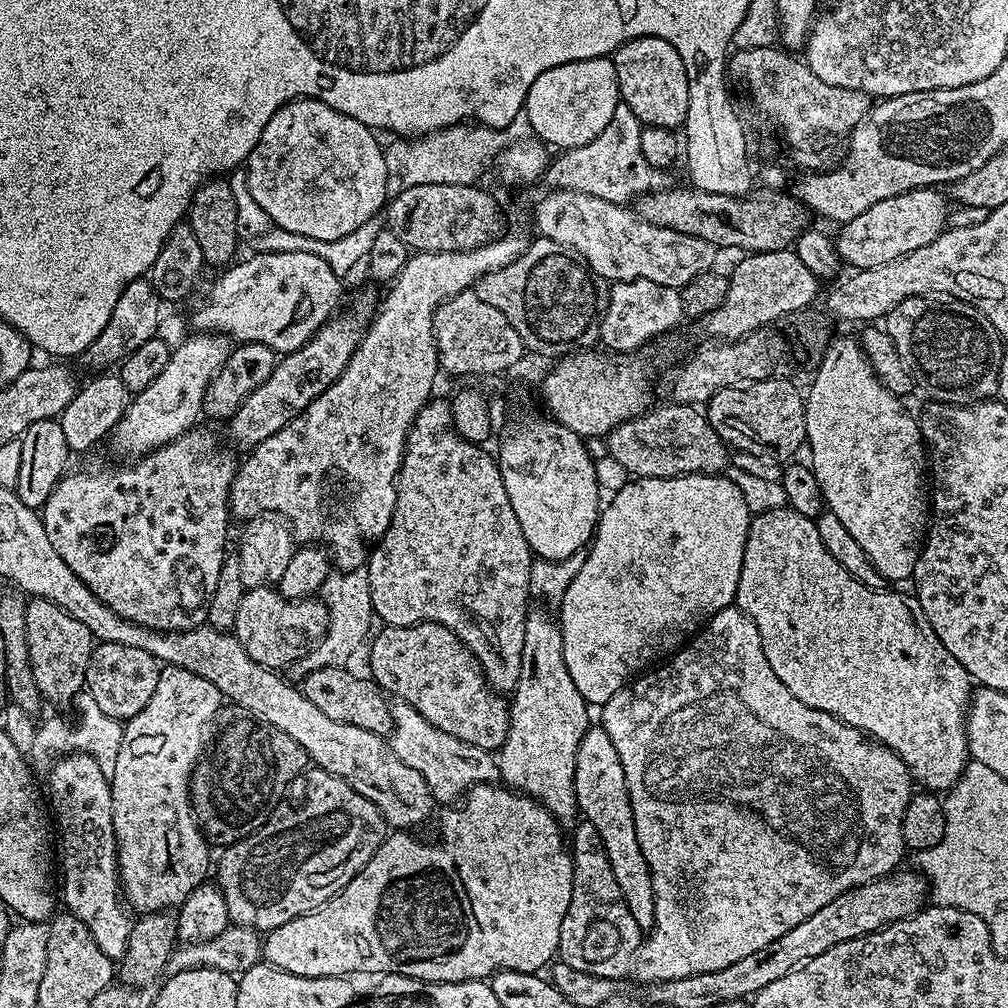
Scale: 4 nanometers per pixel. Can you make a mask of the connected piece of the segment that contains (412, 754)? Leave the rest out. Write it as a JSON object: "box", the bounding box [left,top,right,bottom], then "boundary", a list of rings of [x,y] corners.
{"box":[390,702,498,802],"boundary":[[[396,702],[391,705],[394,727],[390,737],[392,753],[406,766],[418,770],[426,778],[426,786],[433,801],[456,802],[473,784],[492,782],[498,776],[498,760],[489,749],[470,746],[450,734],[435,728],[430,721],[423,720],[419,712],[408,704]]]}

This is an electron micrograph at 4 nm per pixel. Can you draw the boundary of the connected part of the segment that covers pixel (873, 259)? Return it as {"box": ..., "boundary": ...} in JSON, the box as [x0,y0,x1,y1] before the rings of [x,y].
{"box":[834,187,950,270],"boundary":[[[935,187],[911,188],[910,191],[898,194],[894,198],[886,198],[882,202],[874,202],[874,206],[870,206],[870,210],[865,210],[863,214],[858,214],[858,218],[847,221],[847,223],[845,223],[843,227],[841,227],[844,229],[842,229],[841,232],[838,234],[835,233],[834,243],[836,246],[836,253],[839,254],[841,261],[843,261],[845,265],[853,264],[851,267],[853,269],[859,270],[862,268],[869,268],[870,266],[882,266],[886,262],[894,262],[894,258],[902,258],[906,254],[910,254],[910,250],[918,250],[918,246],[930,246],[930,242],[934,242],[934,238],[938,238],[945,232],[946,225],[949,223],[950,220],[950,207],[948,208],[949,201],[946,199],[946,196],[946,201],[944,201],[944,196],[940,192],[943,191],[937,190]]]}

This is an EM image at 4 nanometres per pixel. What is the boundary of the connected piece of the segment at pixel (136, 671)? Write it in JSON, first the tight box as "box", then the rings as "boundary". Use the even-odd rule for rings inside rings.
{"box":[86,643,161,722],"boundary":[[[97,643],[90,654],[86,692],[92,695],[91,703],[102,714],[127,722],[139,714],[158,686],[161,665],[146,650],[122,644]]]}

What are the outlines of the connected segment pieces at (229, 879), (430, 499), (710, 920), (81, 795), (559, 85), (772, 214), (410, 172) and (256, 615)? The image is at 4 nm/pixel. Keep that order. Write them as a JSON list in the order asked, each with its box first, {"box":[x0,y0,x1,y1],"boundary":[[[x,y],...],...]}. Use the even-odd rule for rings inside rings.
[{"box":[214,766,385,934],"boundary":[[[315,766],[309,767],[303,774],[294,777],[291,784],[288,785],[286,799],[272,809],[268,816],[268,821],[260,829],[250,833],[246,838],[242,838],[237,844],[227,845],[221,851],[224,853],[220,856],[220,869],[217,872],[215,869],[214,876],[217,876],[215,879],[218,881],[220,893],[226,898],[226,910],[228,911],[229,921],[241,928],[254,928],[261,934],[267,934],[302,914],[313,912],[318,906],[322,906],[327,902],[331,896],[337,896],[348,885],[350,878],[354,878],[357,872],[364,869],[366,862],[370,862],[370,858],[374,858],[374,854],[380,849],[380,844],[383,842],[385,835],[384,816],[376,809],[374,802],[362,798],[362,794],[354,791],[342,778],[338,778],[329,772],[324,772]]]},{"box":[366,398,533,690],"boundary":[[[437,398],[429,399],[428,403],[421,408],[420,413],[416,416],[416,420],[412,423],[412,429],[408,432],[408,440],[404,443],[404,460],[400,464],[400,474],[396,482],[396,509],[392,515],[392,523],[388,525],[388,531],[380,537],[378,543],[371,549],[370,555],[367,557],[368,569],[366,569],[366,575],[368,577],[368,589],[370,590],[370,598],[372,599],[372,611],[377,617],[381,616],[384,619],[385,625],[393,628],[409,628],[411,624],[423,624],[425,622],[429,624],[441,624],[446,626],[452,632],[456,633],[457,638],[464,643],[465,648],[469,648],[480,661],[480,668],[484,671],[484,679],[488,681],[489,685],[496,690],[504,690],[500,688],[508,688],[508,690],[515,689],[516,683],[520,681],[520,666],[522,663],[522,657],[520,655],[524,652],[524,643],[526,643],[526,637],[524,634],[524,626],[526,619],[526,609],[524,607],[528,604],[528,592],[530,593],[530,585],[528,582],[528,575],[530,574],[530,566],[533,562],[532,551],[528,549],[528,543],[526,538],[522,534],[522,526],[518,526],[518,518],[514,514],[514,506],[510,506],[510,498],[506,494],[506,486],[502,482],[502,474],[500,473],[499,463],[488,452],[483,452],[479,443],[463,439],[456,433],[456,429],[452,426],[452,406],[447,399],[436,400]]]},{"box":[599,608,914,985],"boundary":[[[724,608],[709,617],[707,623],[667,663],[661,672],[637,675],[630,687],[620,688],[599,709],[599,723],[606,734],[610,734],[618,758],[622,758],[630,806],[634,810],[634,830],[638,830],[638,846],[642,846],[654,886],[654,926],[641,939],[640,949],[634,957],[634,976],[636,972],[637,978],[644,980],[645,985],[726,970],[726,966],[755,954],[762,950],[762,946],[770,946],[774,938],[782,938],[782,934],[794,930],[798,922],[806,922],[810,914],[822,910],[822,906],[838,898],[838,894],[897,871],[899,864],[896,863],[906,855],[902,814],[908,799],[914,795],[912,772],[894,750],[838,718],[798,702],[798,698],[786,690],[767,664],[754,622],[739,608]]]},{"box":[46,752,133,962],"boundary":[[[87,752],[61,755],[47,769],[46,776],[46,796],[58,837],[58,876],[64,879],[63,907],[94,934],[94,942],[98,942],[102,954],[118,962],[126,952],[133,917],[122,899],[109,777],[102,774],[102,766]]]},{"box":[524,57,619,150],"boundary":[[[600,57],[575,60],[572,63],[564,63],[562,66],[551,67],[550,70],[543,71],[527,91],[524,112],[530,120],[532,133],[538,140],[549,147],[556,146],[560,148],[559,150],[567,150],[592,142],[606,128],[607,123],[614,116],[614,110],[619,106],[617,71],[614,70],[611,57]]]},{"box":[634,186,809,253],"boundary":[[[665,186],[659,192],[649,192],[646,196],[637,196],[634,201],[634,211],[646,222],[659,228],[678,230],[682,234],[690,234],[694,238],[702,238],[717,249],[741,248],[741,253],[777,252],[783,248],[791,249],[796,239],[809,227],[809,209],[800,203],[795,195],[787,196],[784,190],[763,190],[757,196],[748,194],[743,199],[732,195],[706,192],[699,186],[693,188],[671,188]]]},{"box":[384,122,522,194],"boundary":[[[461,122],[459,124],[451,124],[448,128],[443,128],[442,130],[438,130],[437,132],[432,132],[429,136],[424,136],[421,138],[396,138],[393,139],[392,145],[387,145],[384,148],[384,157],[386,158],[386,174],[388,175],[388,190],[389,193],[395,194],[401,192],[402,190],[406,190],[410,186],[430,186],[431,184],[476,184],[479,181],[479,176],[483,174],[484,167],[487,166],[488,163],[495,161],[500,155],[504,153],[508,149],[510,143],[508,140],[514,141],[515,144],[522,144],[520,136],[508,136],[508,132],[504,131],[503,128],[487,128],[485,124],[478,124],[475,122]]]},{"box":[234,587,322,670],"boundary":[[[271,587],[249,588],[244,593],[238,606],[238,618],[234,635],[236,640],[254,658],[254,662],[263,664],[273,670],[284,670],[287,664],[295,665],[310,651],[308,639],[312,632],[321,631],[322,620],[312,616],[312,608],[308,602],[293,602],[284,599],[279,591]]]}]

